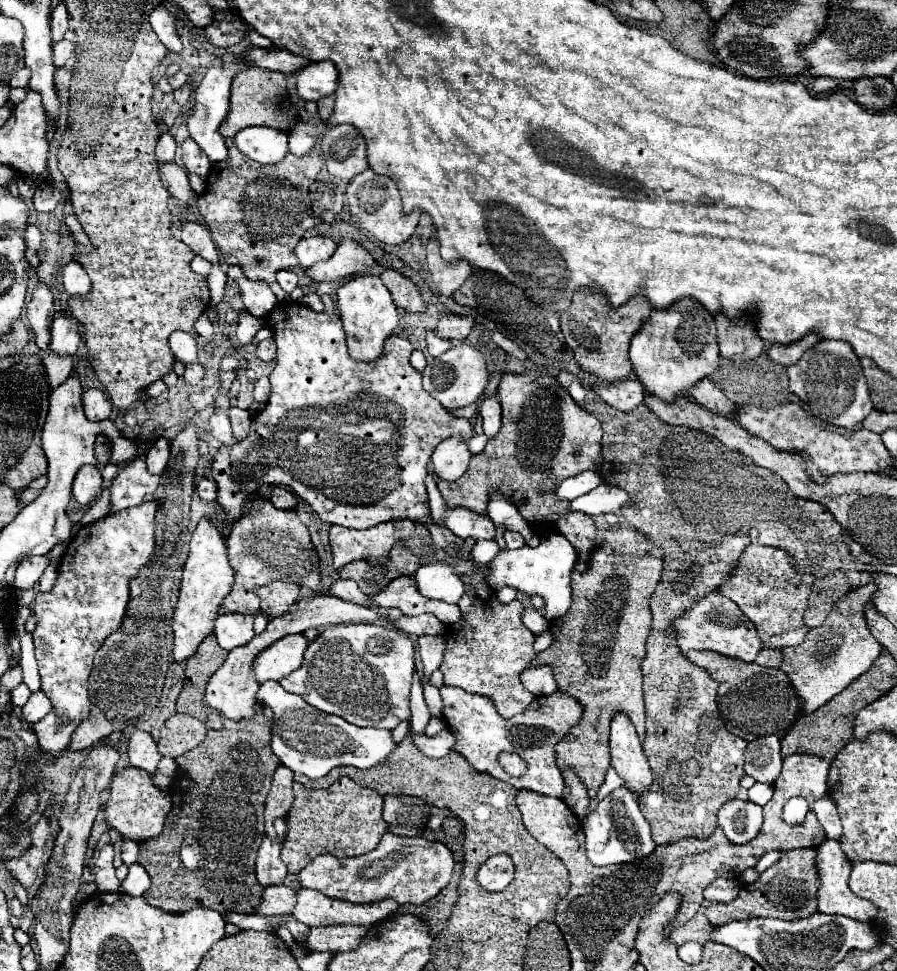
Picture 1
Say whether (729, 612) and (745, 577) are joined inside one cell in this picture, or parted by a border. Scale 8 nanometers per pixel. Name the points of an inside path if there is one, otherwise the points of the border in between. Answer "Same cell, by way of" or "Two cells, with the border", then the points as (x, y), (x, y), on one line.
Two cells, with the border (718, 591), (722, 596), (729, 598), (734, 604), (738, 605), (738, 608), (754, 623), (761, 639), (768, 640), (773, 635), (778, 635), (781, 631)

